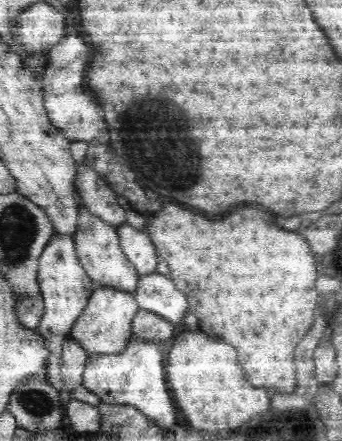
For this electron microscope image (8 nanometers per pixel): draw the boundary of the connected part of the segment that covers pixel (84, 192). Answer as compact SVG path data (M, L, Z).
M86 164L79 166L82 208L114 227L126 223L126 210L118 203L113 187L102 180L98 173L88 169Z

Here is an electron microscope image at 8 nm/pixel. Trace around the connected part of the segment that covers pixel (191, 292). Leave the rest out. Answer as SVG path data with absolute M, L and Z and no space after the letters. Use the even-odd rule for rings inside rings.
M163 204L158 214L146 218L145 231L154 243L160 260L170 267L169 277L186 294L190 314L200 320L202 332L210 338L226 340L238 352L246 378L254 386L274 386L290 392L296 386L295 348L312 326L312 312L318 302L314 288L317 266L315 254L304 236L274 224L274 218L256 208L238 208L220 220L210 220L188 212L178 204Z

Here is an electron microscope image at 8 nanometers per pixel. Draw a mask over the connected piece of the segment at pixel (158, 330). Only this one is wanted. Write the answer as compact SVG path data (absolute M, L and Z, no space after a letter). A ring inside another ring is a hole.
M139 309L132 322L132 334L141 341L154 342L154 345L160 344L174 336L174 324L172 321L158 317L156 313Z

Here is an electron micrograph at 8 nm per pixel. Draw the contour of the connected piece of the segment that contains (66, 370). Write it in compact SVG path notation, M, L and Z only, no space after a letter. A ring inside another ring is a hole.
M72 338L62 344L60 370L65 393L83 385L84 368L89 357L90 355Z

